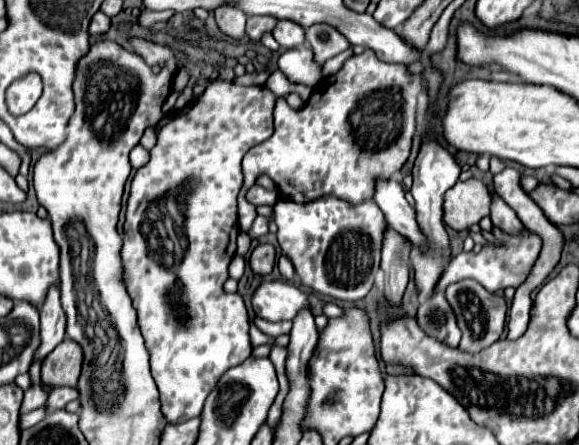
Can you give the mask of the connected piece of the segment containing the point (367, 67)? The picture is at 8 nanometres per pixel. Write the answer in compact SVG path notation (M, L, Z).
M365 50L363 54L349 58L337 74L323 78L301 110L289 108L289 104L279 98L275 104L273 136L259 146L253 146L243 158L245 182L239 196L245 196L245 190L253 186L259 174L269 174L279 190L283 191L285 187L285 198L297 204L307 204L329 194L351 206L373 200L377 180L391 178L409 158L415 134L415 108L421 90L421 78L407 74L407 66L381 62L371 50Z

